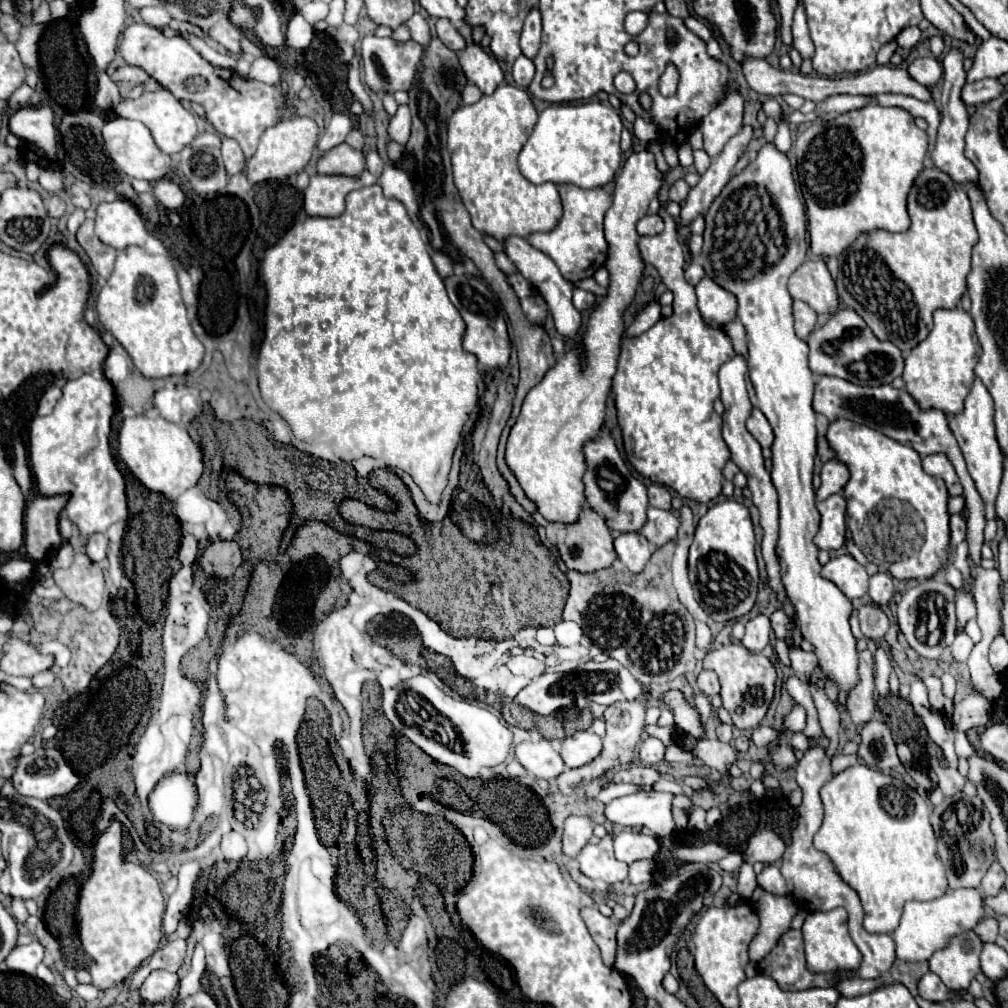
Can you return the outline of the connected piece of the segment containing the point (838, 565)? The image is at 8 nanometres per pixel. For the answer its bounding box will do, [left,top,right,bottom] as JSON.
[821,554,867,598]

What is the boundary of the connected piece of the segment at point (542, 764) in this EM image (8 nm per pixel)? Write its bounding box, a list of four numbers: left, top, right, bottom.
[515,734,565,780]

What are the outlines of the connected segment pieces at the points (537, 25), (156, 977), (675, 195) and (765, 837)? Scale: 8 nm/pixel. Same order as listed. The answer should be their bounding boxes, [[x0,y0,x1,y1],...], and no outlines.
[[521,8,541,58],[139,970,179,1002],[669,180,691,202],[743,828,785,864]]

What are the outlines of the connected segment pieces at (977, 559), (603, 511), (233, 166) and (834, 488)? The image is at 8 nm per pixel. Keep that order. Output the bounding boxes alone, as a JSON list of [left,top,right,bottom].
[[813,376,985,566],[583,424,649,532],[221,138,245,174],[817,458,849,500]]

